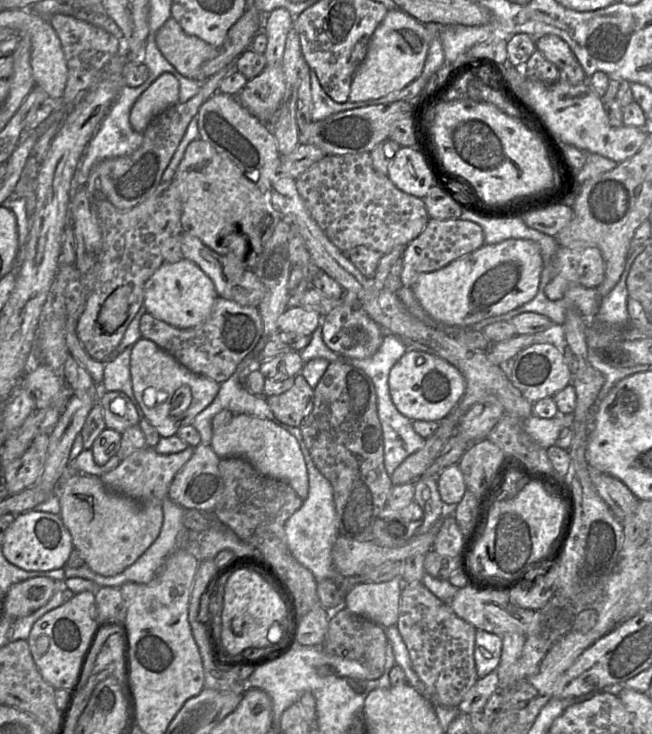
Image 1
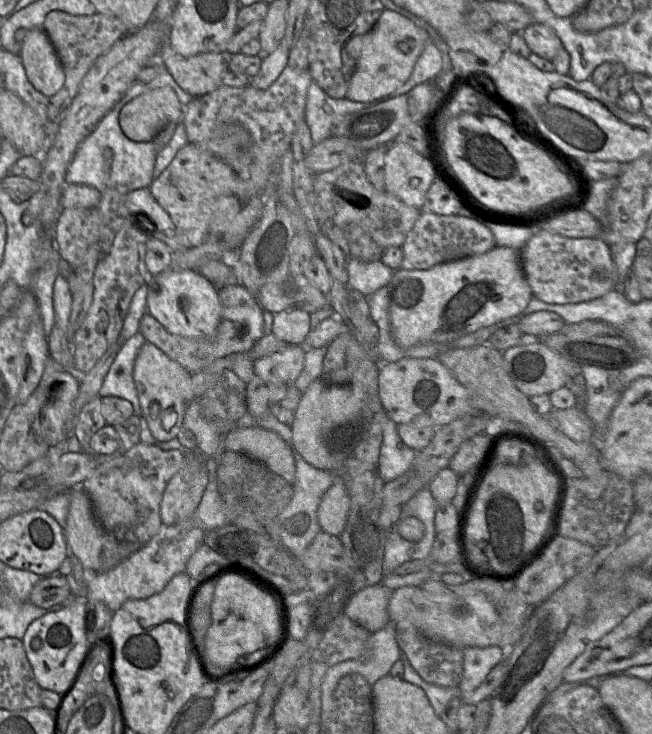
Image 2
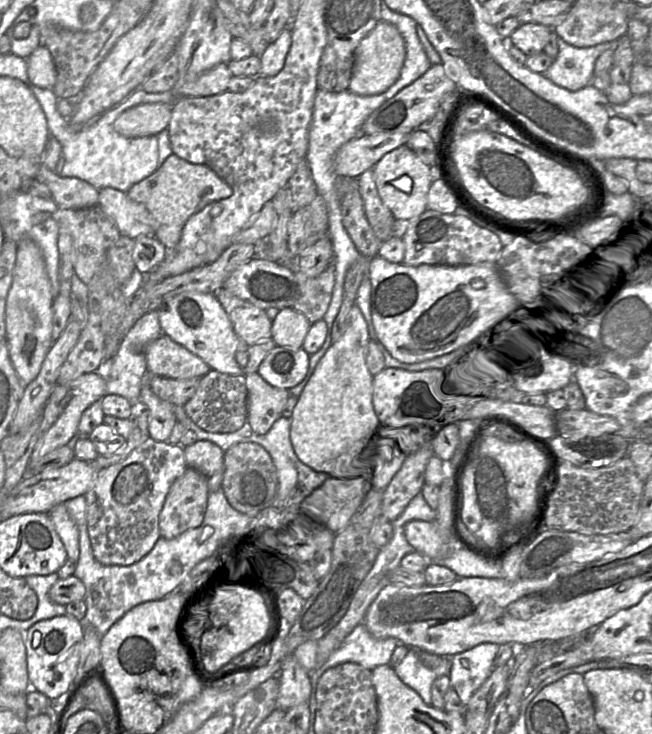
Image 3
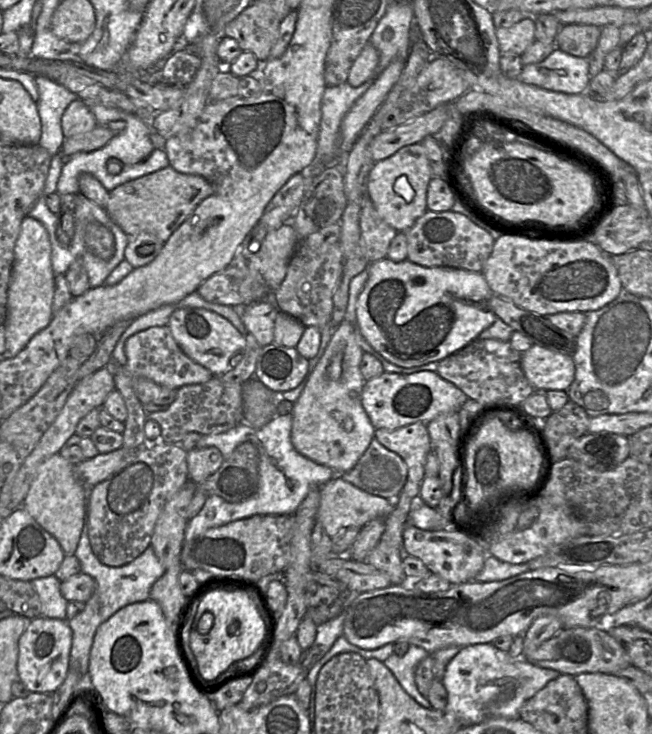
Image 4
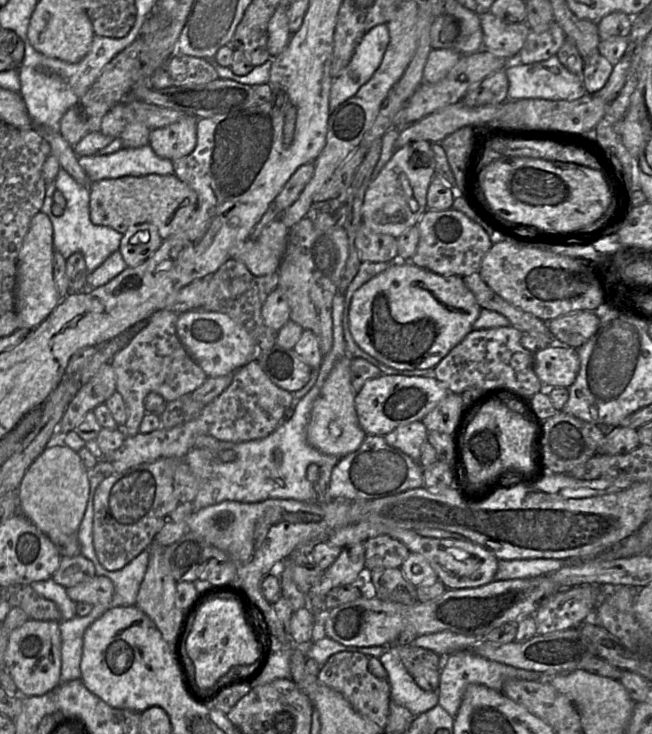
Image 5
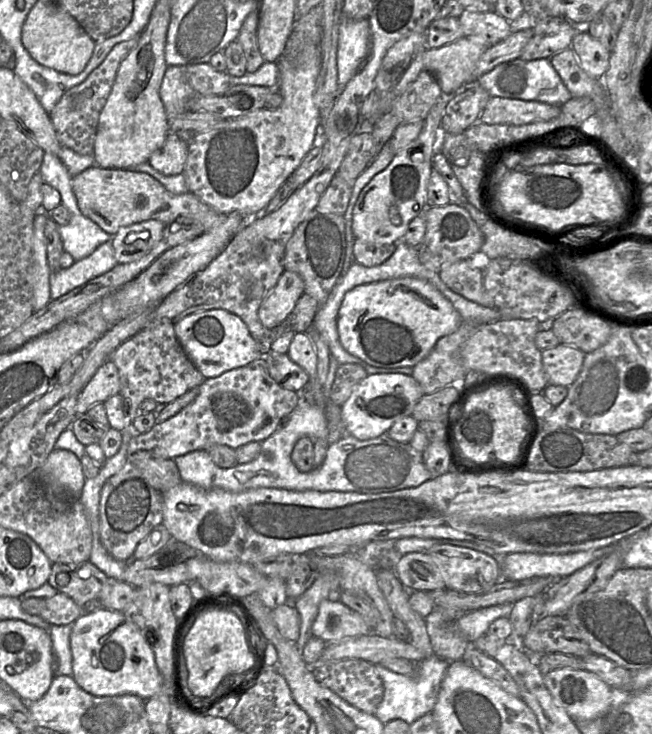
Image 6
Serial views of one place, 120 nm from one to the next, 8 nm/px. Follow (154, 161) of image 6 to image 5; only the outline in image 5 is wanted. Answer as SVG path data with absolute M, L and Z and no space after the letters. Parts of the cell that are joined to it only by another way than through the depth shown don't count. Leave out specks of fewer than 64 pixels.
M185 115L175 123L151 129L149 144L153 151L171 161L190 154L196 146L199 119L194 115Z

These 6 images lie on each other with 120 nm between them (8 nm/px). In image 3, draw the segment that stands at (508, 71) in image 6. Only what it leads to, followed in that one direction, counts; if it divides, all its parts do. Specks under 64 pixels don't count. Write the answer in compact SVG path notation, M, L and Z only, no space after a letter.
M558 37L557 44L559 51L556 59L544 73L540 74L569 91L578 91L590 85L597 58L608 49L615 51L615 42L577 48Z

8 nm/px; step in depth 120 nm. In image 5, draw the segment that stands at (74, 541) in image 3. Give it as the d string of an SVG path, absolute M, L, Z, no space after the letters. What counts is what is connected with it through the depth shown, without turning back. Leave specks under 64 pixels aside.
M60 440L53 441L33 461L22 478L17 490L19 512L56 546L69 544L75 540L86 510L90 474L76 451Z

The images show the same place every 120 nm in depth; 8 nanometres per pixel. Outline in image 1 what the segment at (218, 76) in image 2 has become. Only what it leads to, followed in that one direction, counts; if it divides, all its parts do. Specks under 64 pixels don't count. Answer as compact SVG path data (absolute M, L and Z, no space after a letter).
M170 17L156 33L156 44L163 57L184 77L203 83L202 65L217 49L200 38L188 35Z

